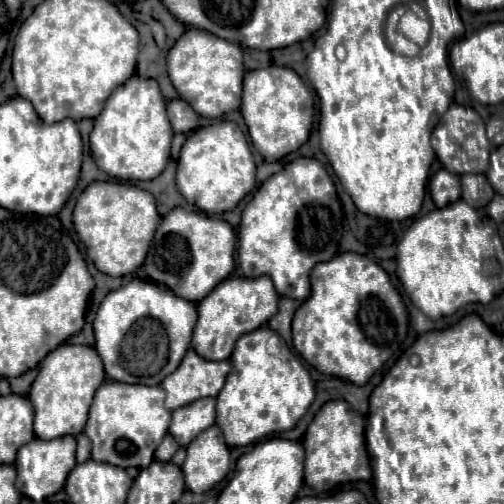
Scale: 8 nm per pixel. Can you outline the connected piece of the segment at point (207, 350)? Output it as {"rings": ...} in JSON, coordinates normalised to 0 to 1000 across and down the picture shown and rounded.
{"rings":[[[452,548],[405,595],[393,599],[393,643],[381,663],[381,690],[397,706],[409,706],[409,714],[452,714],[464,679],[480,667],[480,659],[500,659],[524,647],[548,623],[548,599],[552,579],[544,575],[536,548]]]}

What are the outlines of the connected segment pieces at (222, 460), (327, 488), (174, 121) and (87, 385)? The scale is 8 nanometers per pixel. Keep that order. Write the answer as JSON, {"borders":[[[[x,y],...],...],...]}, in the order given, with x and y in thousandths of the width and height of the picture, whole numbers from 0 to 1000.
{"borders":[[[[425,841],[417,849],[409,849],[405,857],[397,857],[369,889],[369,913],[361,921],[369,968],[389,980],[401,980],[401,976],[417,972],[421,964],[429,964],[437,952],[444,952],[452,933],[456,933],[456,893],[452,893],[448,877],[440,873],[440,853]]],[[[683,794],[647,798],[615,837],[599,881],[605,893],[603,956],[627,976],[659,976],[675,960],[730,954],[738,929],[726,889],[726,833]]],[[[361,194],[337,198],[329,210],[333,210],[333,230],[337,230],[337,246],[345,262],[373,266],[393,254],[393,226]]],[[[119,683],[103,694],[79,722],[79,738],[60,770],[60,798],[71,813],[67,821],[67,861],[83,873],[103,873],[107,865],[155,865],[171,845],[171,825],[179,813],[179,794],[194,762],[210,754],[202,714],[183,687]]]]}

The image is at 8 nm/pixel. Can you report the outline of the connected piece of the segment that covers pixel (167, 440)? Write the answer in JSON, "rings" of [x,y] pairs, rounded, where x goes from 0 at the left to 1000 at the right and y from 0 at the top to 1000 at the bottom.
{"rings":[[[329,861],[329,865],[325,865],[325,873],[317,877],[317,885],[310,889],[306,909],[310,909],[310,913],[329,913],[329,917],[337,917],[353,889],[357,889],[357,885],[353,885],[353,877],[349,877],[337,861]]]}

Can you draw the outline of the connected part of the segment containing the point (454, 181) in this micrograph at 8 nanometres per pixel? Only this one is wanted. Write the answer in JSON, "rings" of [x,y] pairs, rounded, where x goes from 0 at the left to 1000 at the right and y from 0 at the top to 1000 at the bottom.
{"rings":[[[877,333],[853,353],[849,373],[861,405],[869,413],[881,413],[885,405],[905,401],[913,393],[913,349]]]}

